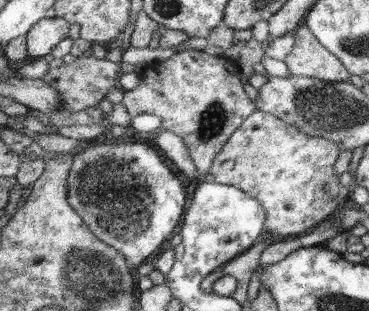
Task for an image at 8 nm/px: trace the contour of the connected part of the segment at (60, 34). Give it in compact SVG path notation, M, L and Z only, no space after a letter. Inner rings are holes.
M53 17L51 19L41 19L26 34L26 51L30 59L49 57L51 49L63 41L69 33L69 23L66 19Z

